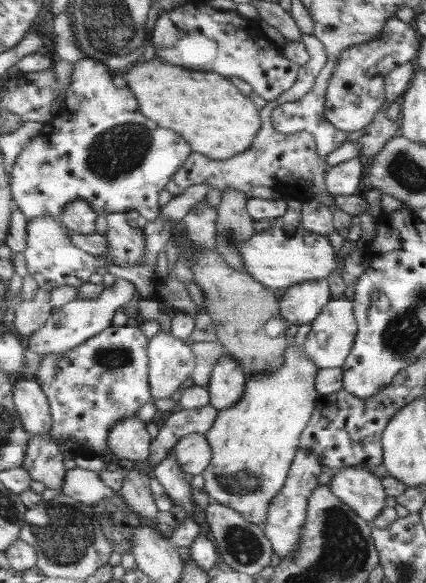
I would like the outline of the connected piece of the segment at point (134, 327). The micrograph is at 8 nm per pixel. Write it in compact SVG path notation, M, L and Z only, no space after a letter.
M139 322L125 326L111 326L79 347L49 355L41 361L37 379L48 394L52 413L56 419L52 439L66 451L83 448L92 454L112 452L112 432L124 420L139 415L139 409L153 401L149 353L150 339Z

